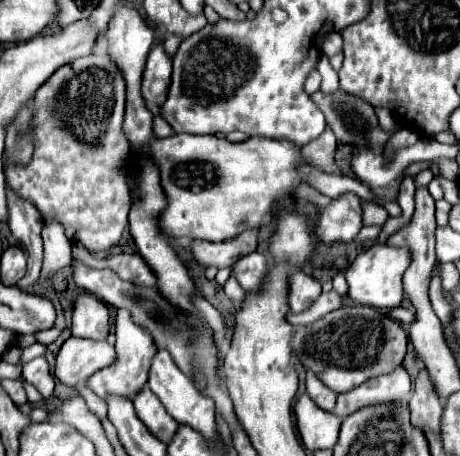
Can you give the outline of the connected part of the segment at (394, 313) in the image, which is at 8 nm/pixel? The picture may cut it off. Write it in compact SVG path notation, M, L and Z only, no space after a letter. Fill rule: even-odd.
M401 306L389 310L387 316L389 316L389 318L395 318L395 320L399 320L399 322L405 322L405 324L412 323L415 320L414 312L409 312L409 309L401 308ZM407 318L411 318L411 320L407 320Z

